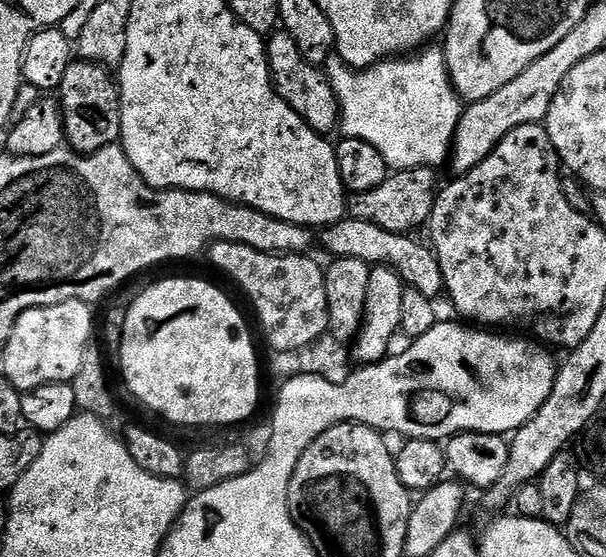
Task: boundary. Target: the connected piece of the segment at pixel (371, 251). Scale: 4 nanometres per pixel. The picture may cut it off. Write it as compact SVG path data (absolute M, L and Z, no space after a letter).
M345 219L325 225L318 233L318 245L326 252L332 253L333 258L362 259L367 265L373 267L386 265L395 270L404 281L407 288L422 291L422 295L436 299L445 292L442 267L438 263L436 254L427 244L415 241L415 236L394 231L382 231L382 227L374 227L374 223L362 223Z

